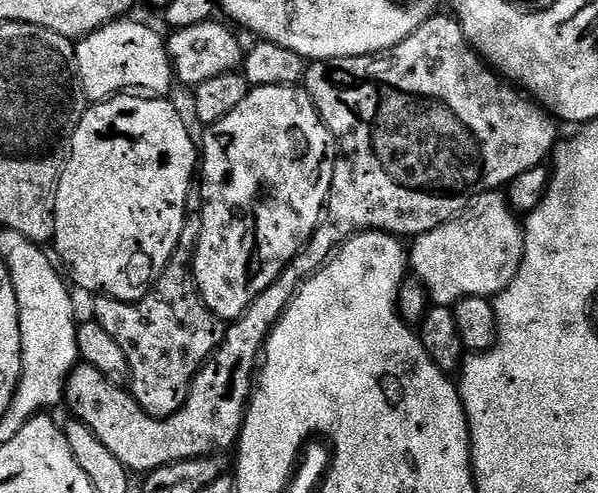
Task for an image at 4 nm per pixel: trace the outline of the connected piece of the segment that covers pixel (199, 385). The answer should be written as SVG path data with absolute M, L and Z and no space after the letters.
M431 16L411 36L407 36L407 40L403 40L403 44L395 44L395 48L384 50L381 54L368 54L362 58L332 58L326 62L313 62L306 69L303 88L311 96L319 116L329 125L329 131L339 143L339 150L343 155L343 172L334 174L333 187L329 190L329 200L324 215L320 224L317 225L313 237L305 245L304 250L300 250L291 260L291 264L283 270L275 280L275 284L271 284L271 288L267 288L267 292L263 292L253 301L251 308L247 308L247 312L242 318L230 321L226 325L225 335L219 344L219 348L209 357L208 362L202 366L200 372L195 376L187 404L183 404L183 408L169 418L152 418L147 416L147 412L143 412L143 408L139 408L139 404L134 400L128 389L117 386L111 380L107 380L107 376L103 376L98 368L86 364L79 364L75 367L65 383L64 401L67 406L69 402L70 408L73 409L72 417L76 421L87 424L91 428L91 432L95 432L95 436L99 436L99 440L103 440L103 444L107 444L107 448L111 448L111 452L115 452L115 456L119 456L119 460L123 460L123 464L131 472L137 472L137 470L148 472L158 470L161 466L170 466L172 462L217 456L225 452L221 450L232 451L236 447L241 437L241 425L245 423L245 411L249 408L249 399L252 398L255 389L255 379L259 374L259 363L263 358L265 341L269 339L269 334L277 327L277 321L285 315L285 310L293 303L295 296L306 281L312 278L314 274L318 274L326 266L330 258L350 238L355 237L357 234L364 234L366 230L380 230L386 234L404 236L409 240L416 238L417 235L423 232L431 232L435 228L439 228L439 224L449 222L455 215L462 214L468 206L473 205L474 200L479 195L500 191L502 188L508 187L509 183L515 180L515 176L523 176L523 172L542 165L552 155L559 141L559 135L557 135L558 123L553 115L538 105L532 97L522 93L516 85L506 81L498 71L490 68L485 59L470 46L469 41L463 36L456 17L453 16L449 16L449 18Z

